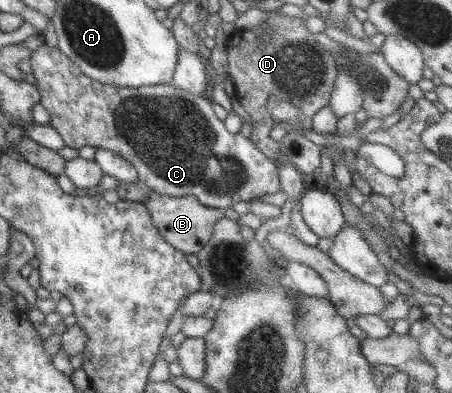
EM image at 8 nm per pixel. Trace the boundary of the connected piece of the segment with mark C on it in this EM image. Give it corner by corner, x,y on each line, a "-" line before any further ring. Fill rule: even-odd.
44,43
32,50
29,63
34,87
39,93
37,105
50,114
48,125
58,132
60,140
74,150
93,146
117,154
134,167
138,181
156,194
194,197
202,206
224,210
235,202
248,202
278,192
275,161
263,155
249,138
228,132
222,120
214,115
205,96
189,94
170,84
139,88
105,86
82,74
68,57

